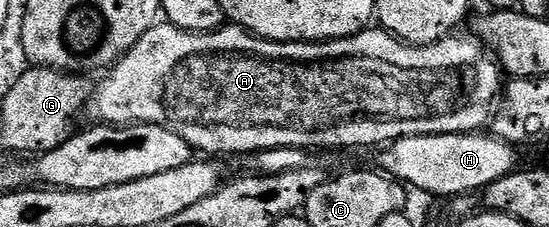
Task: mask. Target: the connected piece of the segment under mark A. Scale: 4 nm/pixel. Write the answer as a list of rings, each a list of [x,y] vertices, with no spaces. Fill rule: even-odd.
[[[158,24],[151,27],[144,36],[135,43],[129,51],[121,57],[120,62],[112,67],[104,75],[105,83],[101,87],[96,87],[95,90],[95,106],[97,102],[97,114],[102,123],[105,124],[136,124],[138,122],[147,122],[152,126],[165,126],[171,132],[175,132],[179,136],[183,136],[183,140],[187,140],[187,144],[193,147],[194,151],[203,153],[205,156],[217,156],[213,154],[241,154],[244,150],[253,150],[252,152],[260,152],[263,150],[273,150],[277,146],[292,146],[294,148],[310,148],[309,146],[377,146],[396,142],[398,138],[416,138],[419,134],[468,134],[470,132],[477,132],[482,129],[481,126],[489,118],[489,113],[493,110],[493,101],[499,98],[503,90],[503,71],[501,63],[495,57],[492,50],[485,45],[484,41],[473,38],[457,39],[457,36],[449,36],[440,42],[432,42],[429,46],[414,46],[408,42],[402,42],[393,34],[389,33],[384,28],[362,28],[358,34],[353,34],[349,38],[331,38],[327,42],[273,42],[270,38],[260,38],[258,34],[251,34],[248,30],[241,29],[236,24],[226,24],[220,30],[212,30],[209,34],[192,34],[190,30],[180,30],[177,26],[170,26],[168,24]]]

